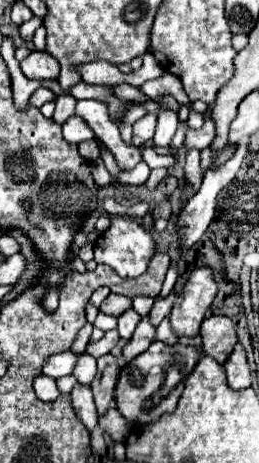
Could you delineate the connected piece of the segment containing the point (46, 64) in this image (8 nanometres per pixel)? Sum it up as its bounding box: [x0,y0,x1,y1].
[21,50,57,78]

